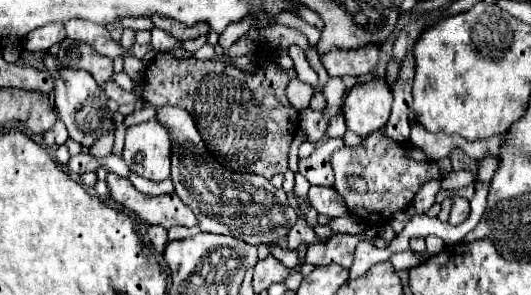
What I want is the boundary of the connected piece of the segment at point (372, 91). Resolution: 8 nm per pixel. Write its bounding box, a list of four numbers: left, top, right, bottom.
[342,78,392,138]

